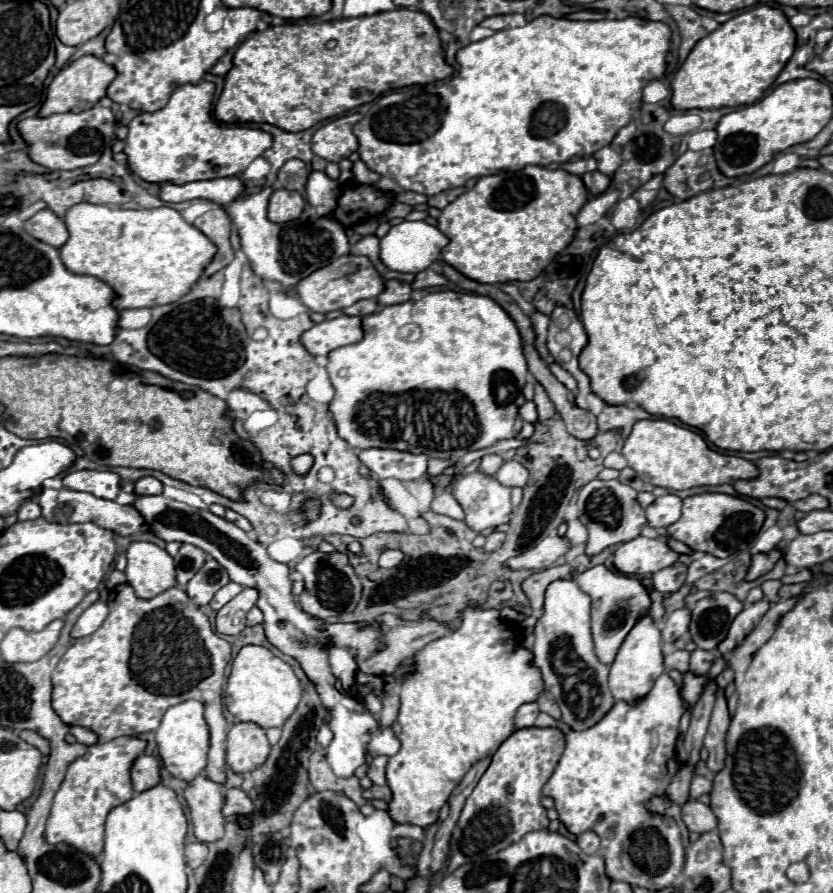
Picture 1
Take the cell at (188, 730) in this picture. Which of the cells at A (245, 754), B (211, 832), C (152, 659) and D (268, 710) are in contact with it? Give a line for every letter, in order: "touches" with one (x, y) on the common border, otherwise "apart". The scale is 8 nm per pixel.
A: apart
B: touches (193, 777)
C: touches (204, 719)
D: apart

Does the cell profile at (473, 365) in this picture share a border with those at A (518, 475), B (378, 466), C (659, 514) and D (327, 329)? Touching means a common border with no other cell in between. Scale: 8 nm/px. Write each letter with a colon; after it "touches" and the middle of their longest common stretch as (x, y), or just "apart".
A: apart
B: touches (397, 449)
C: apart
D: touches (354, 342)

